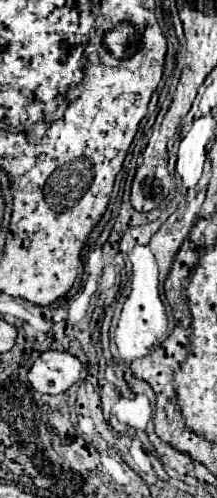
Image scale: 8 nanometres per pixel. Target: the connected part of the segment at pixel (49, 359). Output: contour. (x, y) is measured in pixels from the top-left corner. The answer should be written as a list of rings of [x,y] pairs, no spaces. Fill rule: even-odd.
[[[43,352],[29,370],[31,386],[41,394],[63,394],[81,376],[83,364],[69,352]]]

